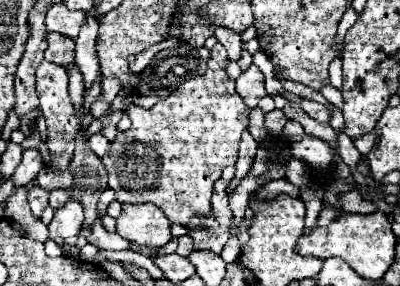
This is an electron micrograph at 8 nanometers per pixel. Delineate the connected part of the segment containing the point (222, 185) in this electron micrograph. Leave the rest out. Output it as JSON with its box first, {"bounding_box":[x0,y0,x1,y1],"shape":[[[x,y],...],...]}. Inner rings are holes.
{"bounding_box":[189,180,231,252],"shape":[[[219,180],[215,184],[215,196],[213,196],[213,212],[209,218],[209,226],[205,230],[193,230],[189,236],[195,240],[195,250],[207,248],[213,252],[221,252],[225,242],[229,240],[229,226],[231,226],[231,208],[227,202],[227,182]]]}

